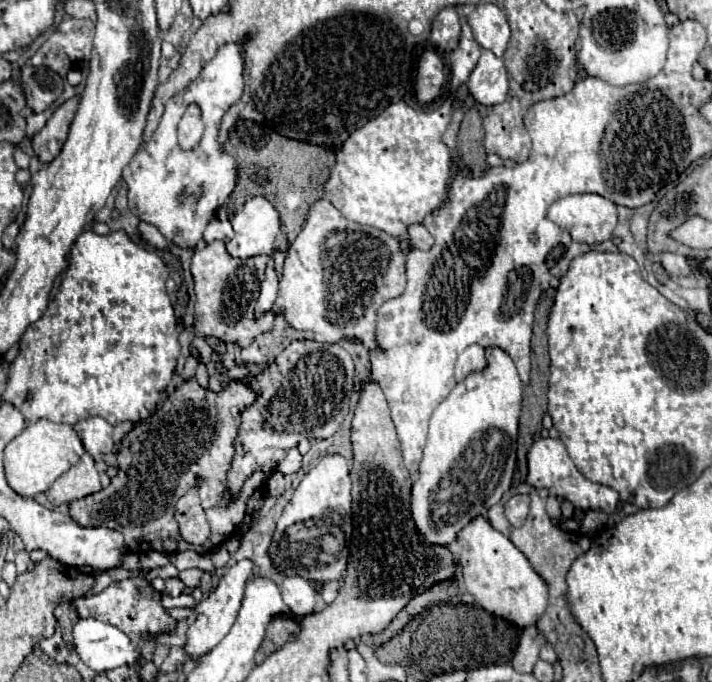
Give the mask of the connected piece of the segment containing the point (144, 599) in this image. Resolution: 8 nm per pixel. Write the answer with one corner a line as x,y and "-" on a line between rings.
140,576
122,580
122,582
114,582
100,594
76,598
74,606
80,614
80,618
94,618
100,622
108,622
108,624
120,628
122,632
126,632
132,638
132,642
138,642
142,634
156,636
160,632
172,632
176,628
176,620
170,618
166,608
160,604
160,594
152,588
150,582
146,582

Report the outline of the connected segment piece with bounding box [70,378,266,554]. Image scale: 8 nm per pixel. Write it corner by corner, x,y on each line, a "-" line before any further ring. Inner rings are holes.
196,378
186,380
150,418
134,424
134,428
122,438
122,446
116,454
118,474
112,478
108,488
74,500
70,504
70,516
80,526
106,526
120,530
130,552
158,550
172,554
190,550
194,546
178,534
178,524
174,522
174,502
178,502
178,498
196,482
202,482
198,494
212,526
210,544
222,544
243,522
248,498
266,480
264,472
254,472
244,483
240,494
230,496
228,506
218,504
218,500
226,496
226,472
234,458
240,414
256,400
256,396
258,392
248,380
230,380
220,392
202,388

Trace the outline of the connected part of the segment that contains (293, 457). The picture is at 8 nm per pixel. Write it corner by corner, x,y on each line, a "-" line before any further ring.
294,448
294,450
290,450
290,454
282,460
282,464
278,466
278,472
282,472
282,474
294,474
294,472
298,472
300,470
300,466
302,466
302,462
300,462
300,452

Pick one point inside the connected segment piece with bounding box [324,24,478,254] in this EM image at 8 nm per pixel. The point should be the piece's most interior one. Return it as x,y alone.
393,171

